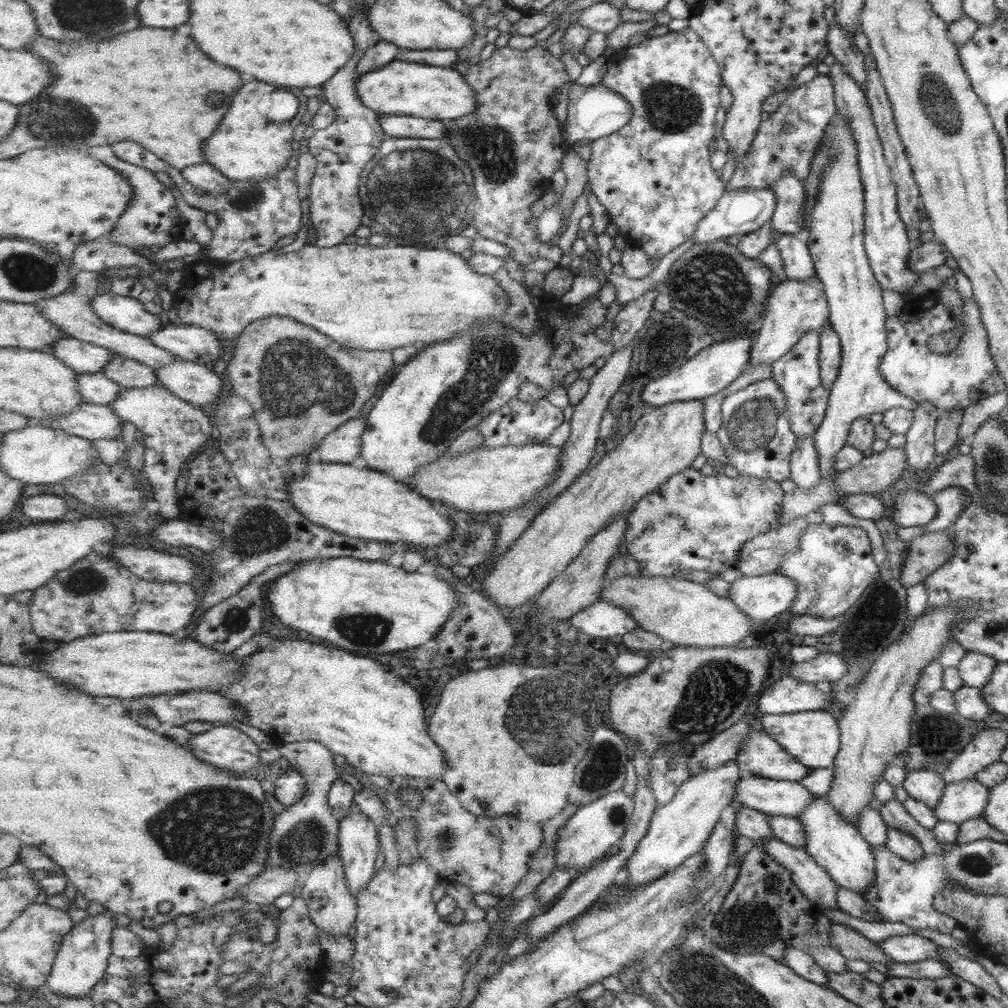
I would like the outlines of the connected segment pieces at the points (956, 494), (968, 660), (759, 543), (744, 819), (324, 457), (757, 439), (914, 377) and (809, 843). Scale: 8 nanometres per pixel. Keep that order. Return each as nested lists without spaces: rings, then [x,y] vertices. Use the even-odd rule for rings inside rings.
[[[959,487],[941,488],[933,496],[933,503],[937,508],[937,516],[932,522],[923,525],[925,533],[936,533],[946,531],[958,519],[960,513],[972,502],[972,497],[968,491]]]
[[[968,651],[967,654],[961,656],[955,669],[959,671],[959,679],[963,681],[963,685],[979,689],[987,683],[993,672],[993,666],[997,663],[990,656]]]
[[[803,517],[754,536],[739,552],[737,570],[745,576],[761,576],[775,572],[788,553],[799,547],[801,532],[807,529]]]
[[[741,805],[735,810],[733,830],[753,842],[763,840],[767,836],[773,836],[767,815],[764,812]]]
[[[359,414],[327,435],[317,448],[318,460],[333,464],[351,464],[357,460],[363,448],[363,431],[367,428],[367,418],[367,415]]]
[[[771,377],[727,394],[720,401],[720,415],[721,426],[715,436],[725,451],[729,473],[769,478],[778,483],[789,479],[789,456],[798,436],[791,431],[791,421],[787,419],[785,395]]]
[[[973,296],[962,299],[961,317],[955,321],[953,313],[937,298],[931,298],[927,306],[910,306],[894,316],[885,318],[888,338],[888,348],[879,360],[879,373],[885,381],[901,395],[905,395],[917,402],[931,402],[938,410],[961,410],[969,404],[987,398],[1005,390],[1005,381],[1000,378],[995,363],[991,359],[987,339],[982,331],[981,313]],[[952,328],[961,328],[963,336],[955,350],[947,354],[933,353],[927,349],[927,340],[931,335]]]
[[[815,796],[813,802],[807,804],[795,819],[803,825],[803,848],[807,854],[811,855],[815,863],[823,867],[827,875],[841,888],[863,896],[863,892],[867,892],[867,888],[871,888],[871,884],[875,882],[875,861],[870,844],[863,840],[855,826],[839,816],[821,796]]]

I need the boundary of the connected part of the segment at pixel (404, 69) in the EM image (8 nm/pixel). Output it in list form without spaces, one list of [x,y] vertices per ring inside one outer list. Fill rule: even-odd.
[[[398,59],[387,67],[365,74],[357,81],[357,93],[367,107],[385,115],[455,121],[473,114],[479,108],[475,89],[467,83],[466,77],[459,70]]]

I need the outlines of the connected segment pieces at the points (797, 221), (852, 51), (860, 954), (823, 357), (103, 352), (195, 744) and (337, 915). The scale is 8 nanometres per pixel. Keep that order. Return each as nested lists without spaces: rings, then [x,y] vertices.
[[[783,172],[781,179],[773,180],[767,189],[775,194],[775,208],[768,220],[772,229],[778,233],[803,236],[807,231],[803,217],[805,188],[801,181],[793,178],[789,172]]]
[[[832,21],[826,35],[826,45],[829,53],[835,57],[835,61],[842,66],[847,74],[859,86],[859,90],[865,93],[866,71],[864,55],[862,55],[853,40],[849,39],[840,27]]]
[[[833,923],[829,928],[829,933],[831,933],[829,946],[837,949],[839,954],[847,960],[875,962],[875,964],[881,964],[884,967],[896,964],[883,953],[883,949],[877,943],[867,940],[861,936],[861,933],[855,932],[849,926]]]
[[[829,322],[822,325],[818,331],[818,361],[821,385],[831,388],[841,362],[841,345]]]
[[[73,337],[59,340],[50,352],[71,365],[75,372],[91,374],[103,373],[103,368],[109,366],[109,362],[117,355],[115,351]]]
[[[232,724],[193,733],[183,745],[191,749],[200,760],[231,771],[239,777],[253,774],[261,763],[261,748],[257,742]]]
[[[340,853],[331,855],[309,873],[299,895],[309,905],[314,924],[319,927],[319,930],[329,935],[345,935],[347,930],[357,923],[358,901],[351,892],[350,885],[347,884],[346,871],[343,868]]]

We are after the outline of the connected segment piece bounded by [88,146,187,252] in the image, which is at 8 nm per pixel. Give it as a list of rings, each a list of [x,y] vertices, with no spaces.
[[[97,146],[97,148],[91,148],[88,152],[91,152],[91,155],[95,156],[95,158],[103,160],[105,164],[111,164],[113,168],[121,170],[123,174],[127,174],[129,180],[135,186],[135,193],[129,206],[123,212],[117,226],[108,235],[108,239],[113,244],[127,246],[127,248],[137,252],[143,246],[152,250],[183,240],[183,230],[185,230],[187,224],[183,219],[183,214],[177,208],[175,194],[155,176],[153,171],[135,164],[129,164],[129,162],[117,158],[117,154],[115,154],[115,150],[111,146]]]

